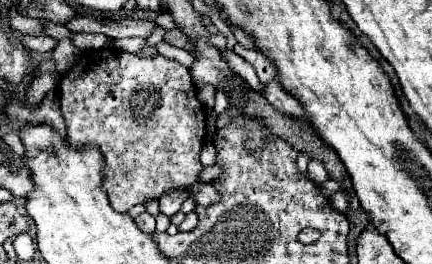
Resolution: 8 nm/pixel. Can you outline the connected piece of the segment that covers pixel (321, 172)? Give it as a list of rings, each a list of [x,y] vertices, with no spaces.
[[[318,160],[308,162],[308,174],[310,174],[310,178],[312,178],[318,186],[320,186],[322,182],[326,182],[326,180],[328,180],[328,172],[324,170],[322,162],[318,162]]]

